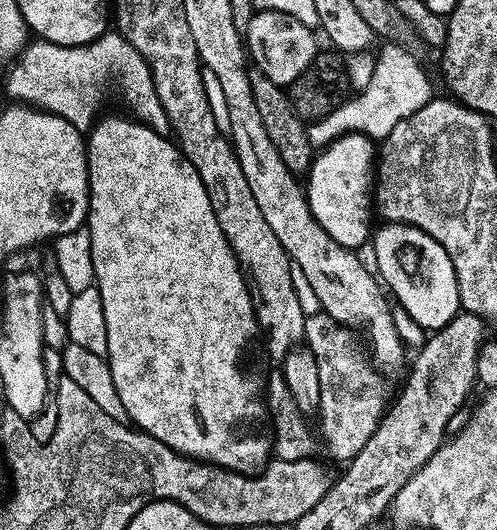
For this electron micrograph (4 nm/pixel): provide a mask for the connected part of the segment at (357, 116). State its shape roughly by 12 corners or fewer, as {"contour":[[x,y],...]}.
{"contour":[[417,55],[376,58],[370,88],[309,127],[314,148],[383,140],[434,100]]}

